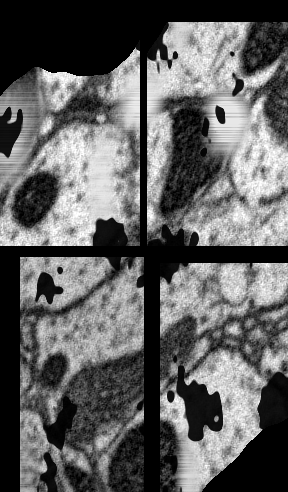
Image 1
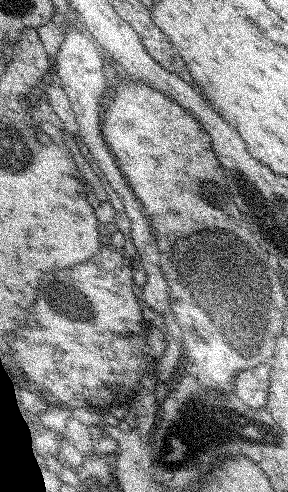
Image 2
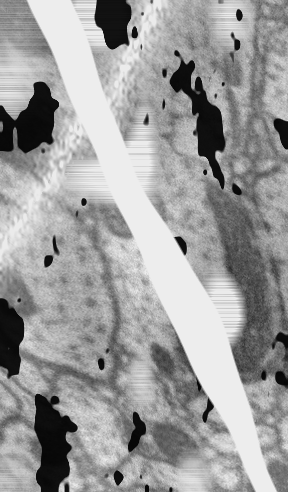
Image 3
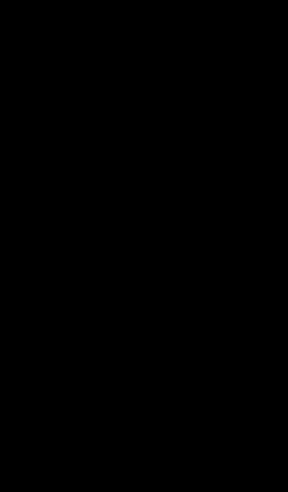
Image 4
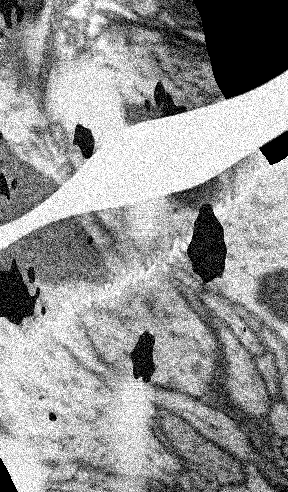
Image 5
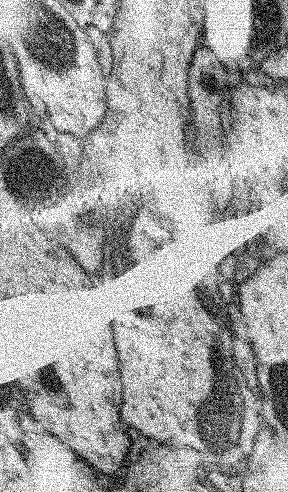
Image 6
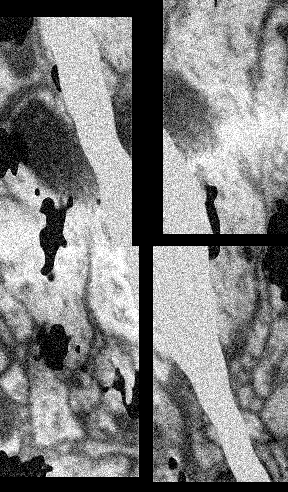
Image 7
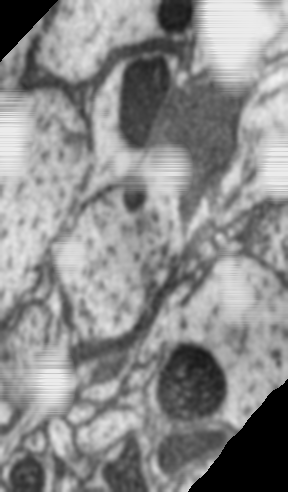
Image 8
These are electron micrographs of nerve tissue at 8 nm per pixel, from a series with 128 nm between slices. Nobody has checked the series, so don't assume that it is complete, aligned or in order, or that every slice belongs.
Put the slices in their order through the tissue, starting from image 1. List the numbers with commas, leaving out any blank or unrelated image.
1, 3, 6, 7, 8, 5, 2

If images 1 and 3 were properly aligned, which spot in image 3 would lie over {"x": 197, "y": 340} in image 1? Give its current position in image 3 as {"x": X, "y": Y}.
{"x": 247, "y": 206}

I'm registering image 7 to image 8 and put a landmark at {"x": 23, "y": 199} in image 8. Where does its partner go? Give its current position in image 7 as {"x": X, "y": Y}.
{"x": 36, "y": 260}

